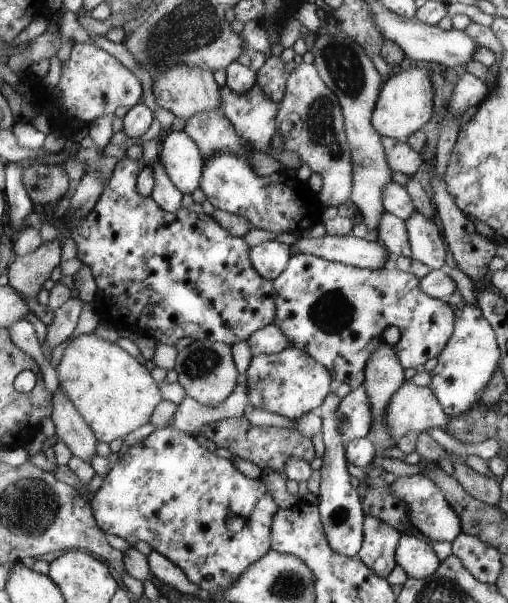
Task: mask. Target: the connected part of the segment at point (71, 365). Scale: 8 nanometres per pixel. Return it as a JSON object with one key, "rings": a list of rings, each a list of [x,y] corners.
{"rings":[[[80,334],[71,339],[56,369],[59,386],[91,426],[97,440],[109,445],[111,440],[124,439],[135,428],[147,424],[161,402],[159,386],[147,368],[115,342],[97,340],[95,334]]]}

